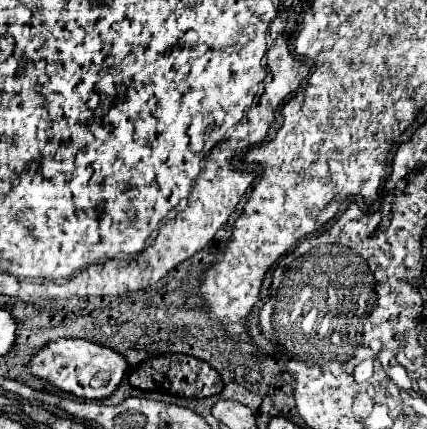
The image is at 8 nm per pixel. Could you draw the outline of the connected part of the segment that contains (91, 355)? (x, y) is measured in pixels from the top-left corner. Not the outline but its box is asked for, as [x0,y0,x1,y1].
[28,339,130,399]

